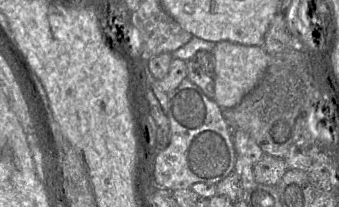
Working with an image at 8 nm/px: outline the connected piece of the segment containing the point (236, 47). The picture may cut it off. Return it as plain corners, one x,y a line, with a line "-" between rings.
229,41
215,43
214,57
215,95
214,100
222,109
238,105
263,78
270,62
270,55
261,46
246,46

